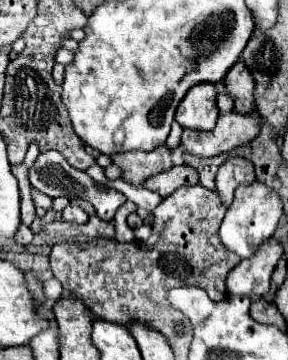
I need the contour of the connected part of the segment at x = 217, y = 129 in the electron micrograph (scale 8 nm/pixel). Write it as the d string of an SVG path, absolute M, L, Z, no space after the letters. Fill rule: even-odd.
M257 109L245 115L237 111L219 113L217 125L211 131L185 129L181 137L181 145L191 155L199 155L199 157L213 157L219 153L227 153L235 147L247 145L261 131L261 119L255 115Z

